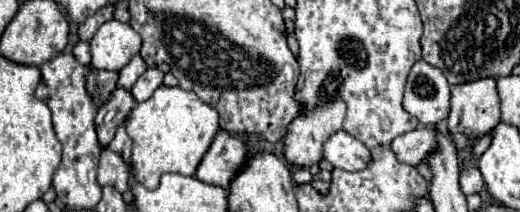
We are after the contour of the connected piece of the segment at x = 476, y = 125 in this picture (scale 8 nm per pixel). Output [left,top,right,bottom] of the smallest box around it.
[447,77,499,149]

